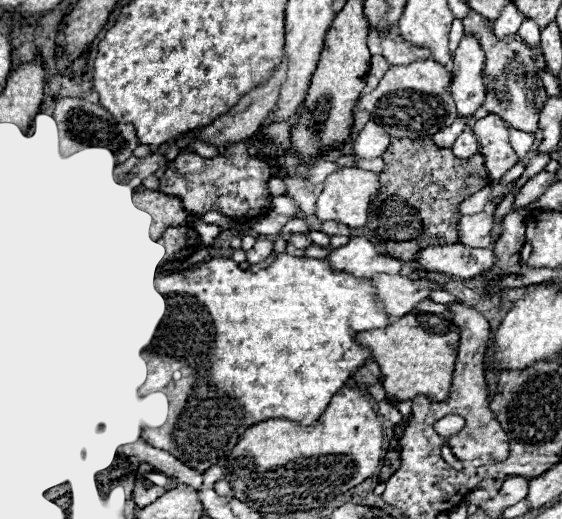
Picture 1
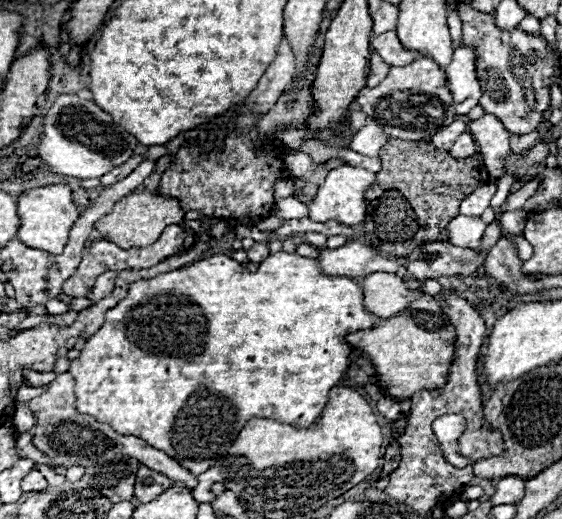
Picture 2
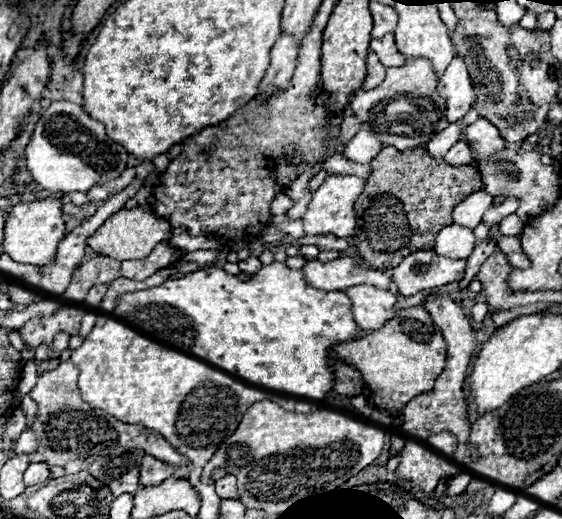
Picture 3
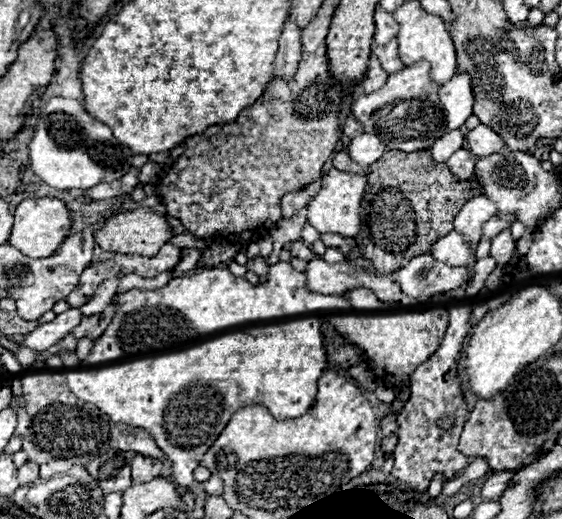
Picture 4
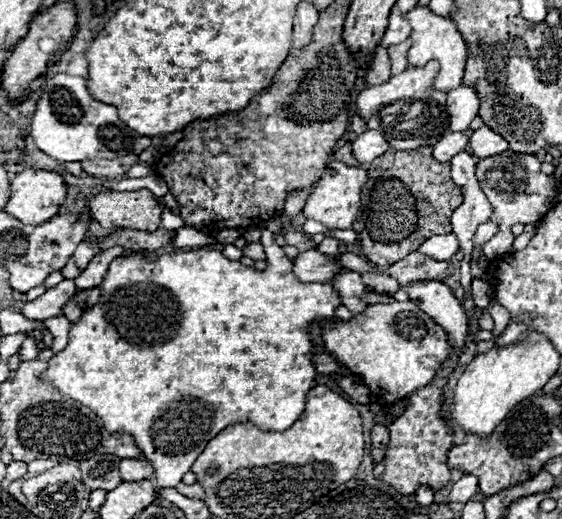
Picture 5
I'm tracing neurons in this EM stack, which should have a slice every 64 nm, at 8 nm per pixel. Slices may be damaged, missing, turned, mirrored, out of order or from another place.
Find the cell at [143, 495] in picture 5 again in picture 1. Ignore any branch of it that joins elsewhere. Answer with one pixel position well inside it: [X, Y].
[182, 505]

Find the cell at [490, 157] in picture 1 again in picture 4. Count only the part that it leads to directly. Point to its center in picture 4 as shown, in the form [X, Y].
[481, 141]

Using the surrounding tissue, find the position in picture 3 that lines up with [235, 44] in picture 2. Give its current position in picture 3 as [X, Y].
[232, 51]

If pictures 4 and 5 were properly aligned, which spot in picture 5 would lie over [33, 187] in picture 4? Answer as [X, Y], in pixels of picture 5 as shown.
[36, 159]

